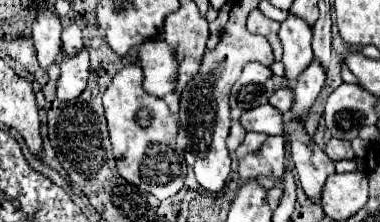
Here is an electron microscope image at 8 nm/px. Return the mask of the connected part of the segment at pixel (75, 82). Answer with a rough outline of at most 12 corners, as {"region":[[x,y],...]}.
{"region":[[89,52],[61,62],[57,96],[75,100],[87,86]]}

